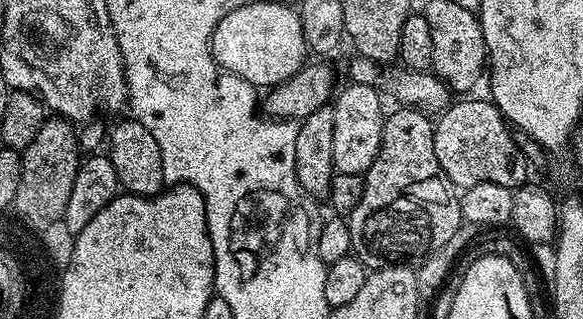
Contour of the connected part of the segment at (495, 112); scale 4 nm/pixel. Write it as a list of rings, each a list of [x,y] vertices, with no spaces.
[[[468,99],[453,100],[434,121],[434,155],[438,155],[442,171],[461,190],[478,183],[498,183],[513,191],[519,189],[529,180],[530,165],[516,145],[513,130],[506,124],[500,108],[488,99],[464,100]]]

